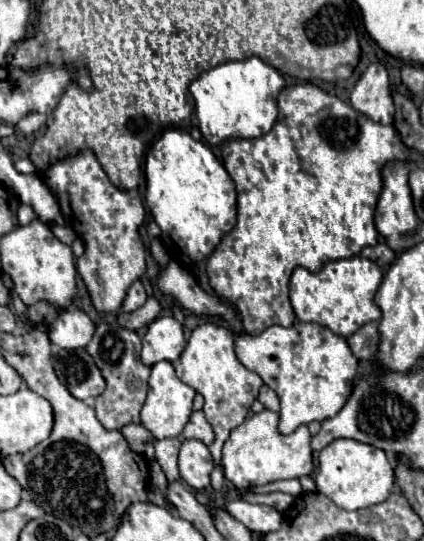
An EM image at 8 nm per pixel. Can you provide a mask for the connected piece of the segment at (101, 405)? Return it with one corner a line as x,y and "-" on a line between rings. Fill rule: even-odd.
100,323
96,327
94,339
90,341
90,347
86,347
106,381
104,393
94,399
94,409
98,421
108,431
120,431
124,425
140,423
140,409
146,399
150,375
150,369
140,363
140,349
140,337
134,331
128,331
114,323

